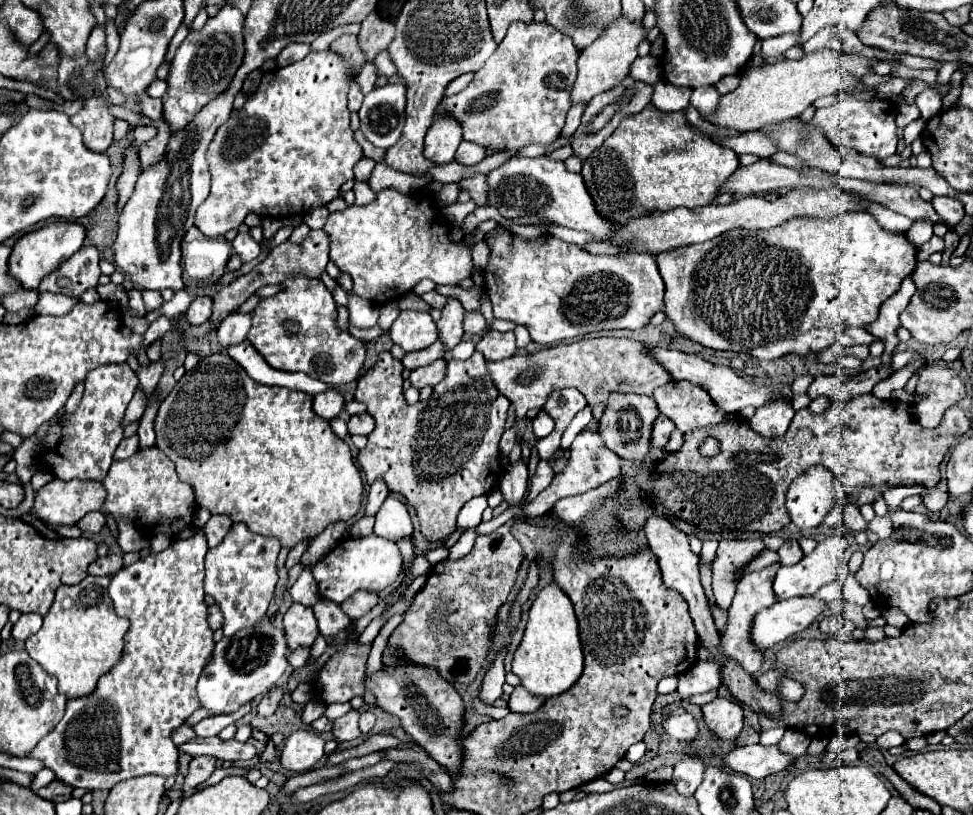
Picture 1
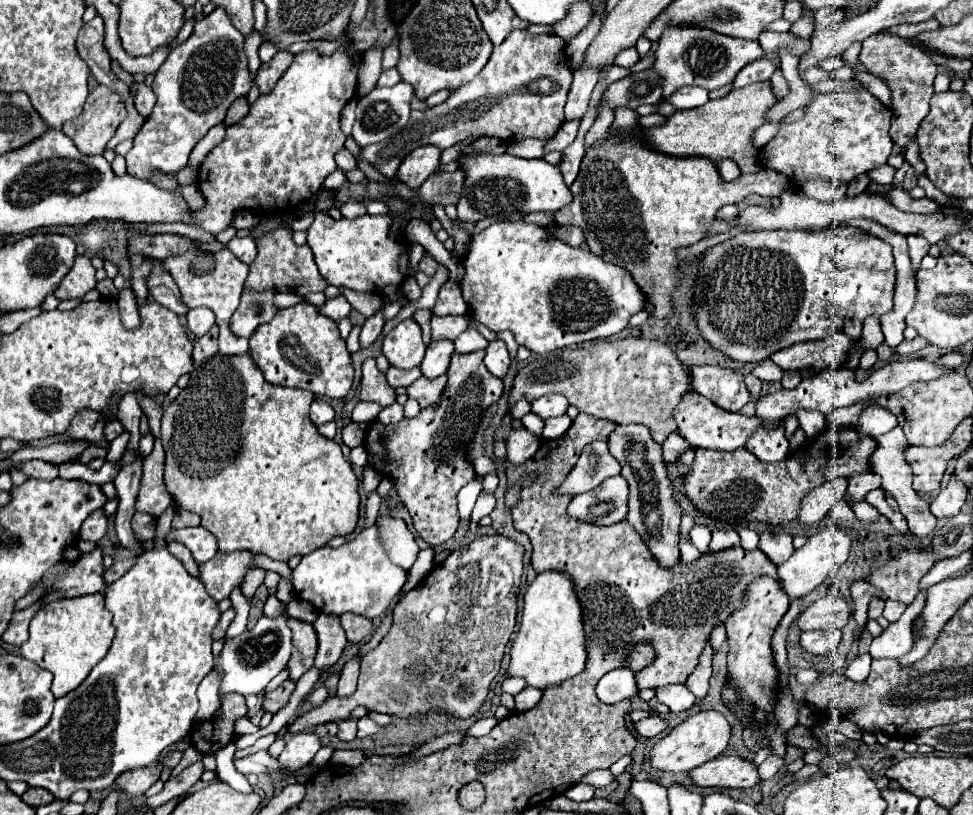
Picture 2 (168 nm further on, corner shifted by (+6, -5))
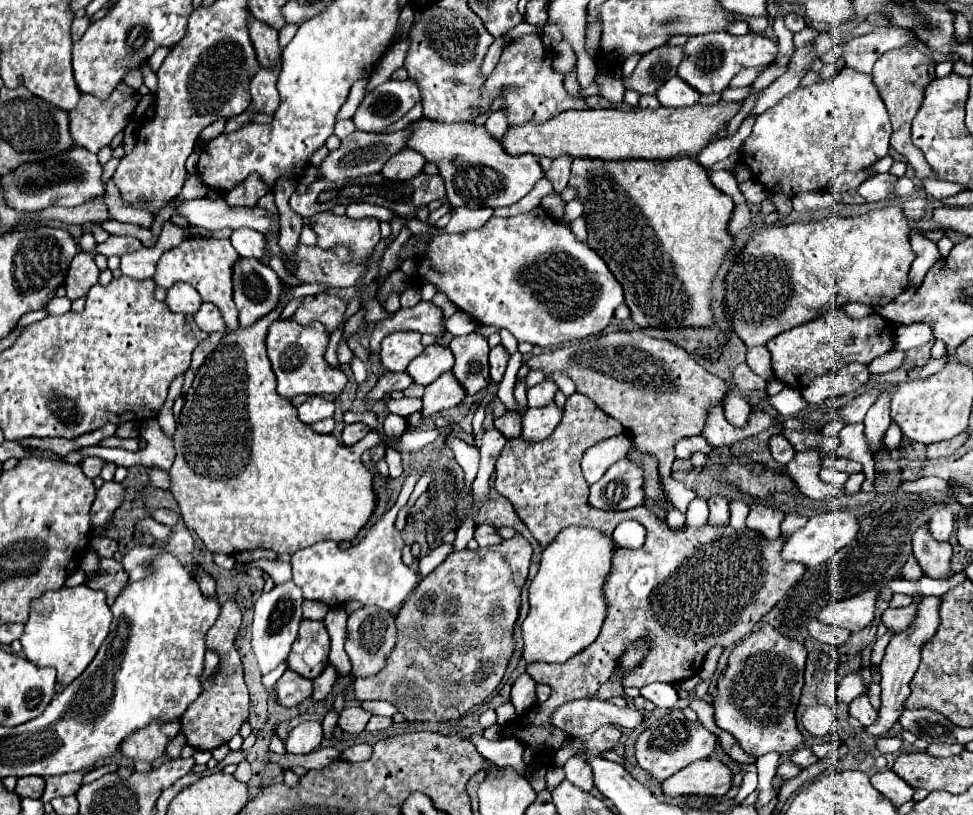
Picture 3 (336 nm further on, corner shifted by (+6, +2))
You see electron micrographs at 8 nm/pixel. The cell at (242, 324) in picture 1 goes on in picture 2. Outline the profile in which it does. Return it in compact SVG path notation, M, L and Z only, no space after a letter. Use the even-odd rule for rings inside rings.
M243 290L241 304L231 316L229 328L235 336L249 338L255 332L255 328L263 322L269 322L275 312L277 312L277 306L273 304L273 292Z

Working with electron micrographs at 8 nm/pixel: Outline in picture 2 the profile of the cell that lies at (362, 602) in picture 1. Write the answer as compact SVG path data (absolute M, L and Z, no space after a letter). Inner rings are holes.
M347 612L341 616L341 626L347 632L349 642L367 642L369 636L373 634L373 622L361 614Z

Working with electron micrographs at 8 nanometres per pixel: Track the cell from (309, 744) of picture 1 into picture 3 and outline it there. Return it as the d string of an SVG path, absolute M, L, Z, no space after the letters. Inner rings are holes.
M301 721L289 731L289 737L285 741L287 753L295 755L307 755L315 751L323 741L323 731L319 721Z

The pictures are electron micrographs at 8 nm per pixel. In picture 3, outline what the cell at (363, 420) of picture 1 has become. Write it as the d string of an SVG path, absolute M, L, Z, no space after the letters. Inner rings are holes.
M365 423L345 425L345 429L343 429L343 445L353 445L353 443L361 441L369 431L371 431L371 427L365 425Z

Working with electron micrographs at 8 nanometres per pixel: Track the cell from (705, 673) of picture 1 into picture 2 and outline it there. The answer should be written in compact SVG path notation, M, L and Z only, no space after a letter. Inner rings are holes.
M669 684L657 688L657 698L669 706L671 712L683 712L689 710L695 704L693 692L687 688L687 684Z

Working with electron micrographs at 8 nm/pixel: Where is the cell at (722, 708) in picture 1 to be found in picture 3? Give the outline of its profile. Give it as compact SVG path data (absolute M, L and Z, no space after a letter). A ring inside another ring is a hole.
M671 711L665 717L657 719L635 741L635 757L641 769L651 773L653 779L665 781L667 777L675 775L679 769L687 767L693 761L707 759L717 745L717 737L709 733L699 721L689 721L681 711Z

